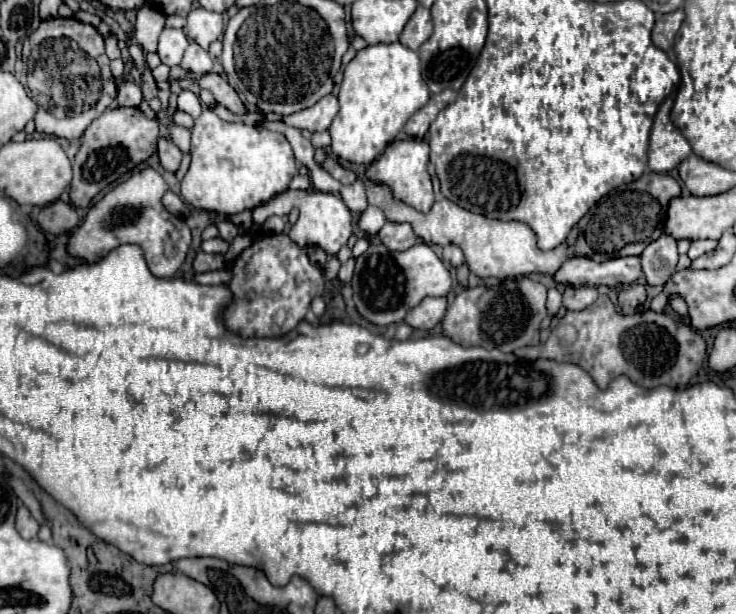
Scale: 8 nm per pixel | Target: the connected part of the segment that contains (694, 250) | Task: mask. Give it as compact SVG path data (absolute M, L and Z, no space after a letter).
M706 239L706 241L692 241L690 251L688 251L688 257L690 257L690 259L698 259L700 255L712 251L714 247L716 247L716 241L712 241L712 239Z

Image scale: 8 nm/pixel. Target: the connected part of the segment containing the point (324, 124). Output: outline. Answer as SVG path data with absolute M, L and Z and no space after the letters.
M326 95L316 105L284 117L284 123L314 133L314 131L326 131L336 115L338 115L338 99L334 95Z

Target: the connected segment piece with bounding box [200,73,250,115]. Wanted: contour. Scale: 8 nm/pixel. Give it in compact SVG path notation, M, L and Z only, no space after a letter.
M206 73L206 75L202 75L202 77L200 77L200 87L202 87L202 89L208 89L208 91L214 95L214 99L216 99L222 107L226 107L228 111L232 111L232 113L236 113L236 115L244 115L244 113L250 111L250 109L242 103L242 99L238 97L238 93L236 93L220 75L216 75L216 73Z

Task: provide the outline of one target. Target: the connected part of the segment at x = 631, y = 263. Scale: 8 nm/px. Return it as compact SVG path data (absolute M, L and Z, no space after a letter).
M620 257L620 259L606 259L606 261L594 261L594 259L566 259L562 267L552 275L556 283L562 285L624 285L634 283L642 275L640 259L638 257Z

